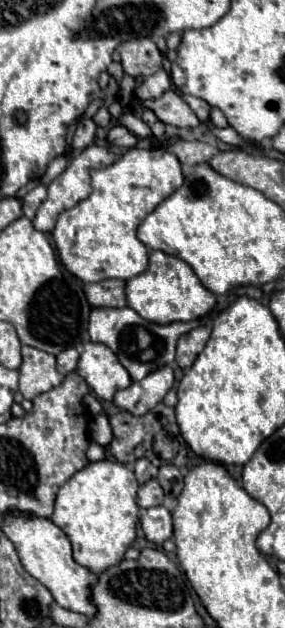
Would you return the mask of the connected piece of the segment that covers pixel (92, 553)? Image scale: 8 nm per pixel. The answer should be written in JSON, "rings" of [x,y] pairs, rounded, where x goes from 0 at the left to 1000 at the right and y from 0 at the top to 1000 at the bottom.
{"rings":[[[319,734],[270,750],[200,785],[193,817],[179,830],[221,842],[256,868],[256,887],[277,900],[326,912],[361,912],[418,896],[446,871],[474,861],[488,807],[474,801],[488,769],[467,750],[411,734]]]}

